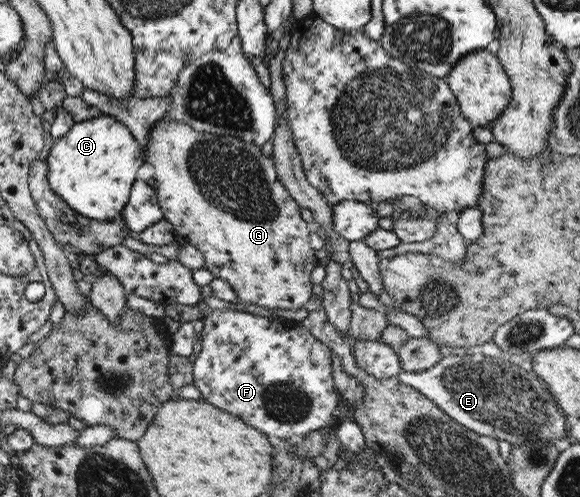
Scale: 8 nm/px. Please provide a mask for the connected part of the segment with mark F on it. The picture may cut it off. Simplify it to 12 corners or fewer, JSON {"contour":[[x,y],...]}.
{"contour":[[205,312],[201,399],[262,434],[333,423],[331,351],[290,321]]}

